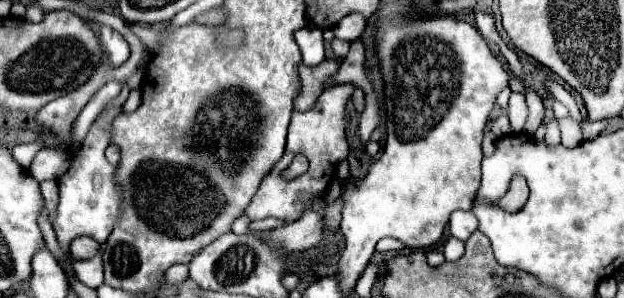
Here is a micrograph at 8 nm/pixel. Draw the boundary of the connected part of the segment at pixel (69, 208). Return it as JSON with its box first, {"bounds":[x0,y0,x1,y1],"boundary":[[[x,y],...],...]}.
{"bounds":[54,106,122,252],"boundary":[[[122,106],[102,112],[92,122],[92,126],[82,142],[82,154],[74,156],[68,172],[58,178],[60,204],[58,204],[58,216],[54,222],[54,230],[56,230],[58,244],[64,252],[70,246],[70,242],[78,236],[90,236],[90,238],[98,240],[100,244],[104,244],[116,224],[118,208],[120,208],[120,194],[118,194],[120,188],[114,180],[116,168],[104,158],[104,150],[110,144],[111,123],[118,114],[122,114]]]}

